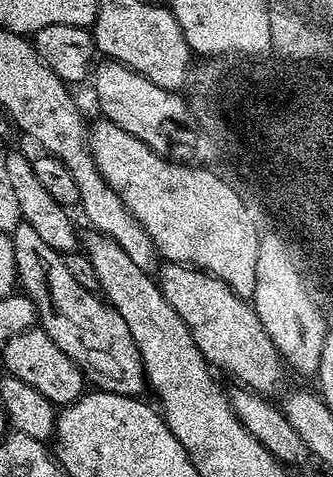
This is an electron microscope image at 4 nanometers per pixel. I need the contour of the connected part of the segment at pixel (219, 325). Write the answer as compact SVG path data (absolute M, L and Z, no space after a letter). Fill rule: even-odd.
M164 263L157 272L159 289L165 294L169 306L181 314L181 322L189 326L193 342L201 350L208 364L228 372L242 387L260 394L271 394L283 384L285 365L277 346L265 334L254 307L238 296L223 280L198 271L185 264Z

